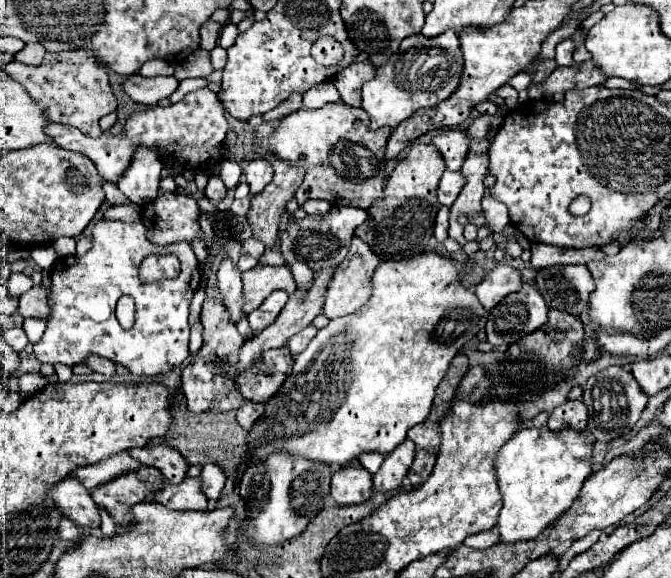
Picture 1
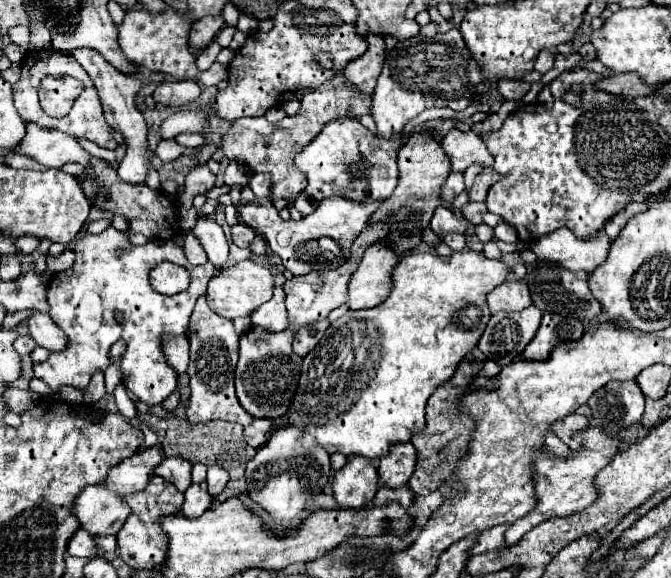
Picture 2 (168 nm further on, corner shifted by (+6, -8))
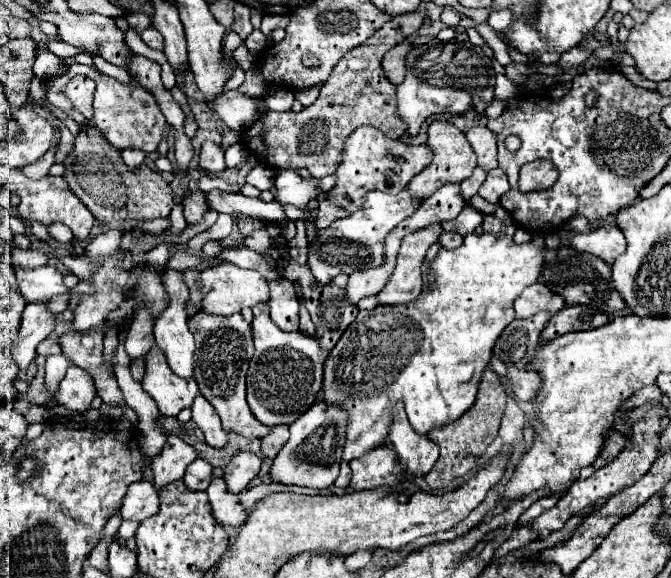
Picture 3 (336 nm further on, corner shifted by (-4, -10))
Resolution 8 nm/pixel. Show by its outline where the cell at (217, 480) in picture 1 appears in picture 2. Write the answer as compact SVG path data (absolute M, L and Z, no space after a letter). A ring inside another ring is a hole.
M210 466L208 468L208 476L206 476L206 484L208 484L208 494L210 496L218 496L224 486L228 482L228 472L218 468L218 466Z

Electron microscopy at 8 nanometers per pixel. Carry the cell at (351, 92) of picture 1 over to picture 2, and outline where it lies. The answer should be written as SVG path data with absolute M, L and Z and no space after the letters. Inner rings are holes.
M370 36L366 40L368 40L366 54L348 62L342 76L348 84L354 84L358 92L372 94L378 72L382 70L382 64L384 64L384 40L380 36Z

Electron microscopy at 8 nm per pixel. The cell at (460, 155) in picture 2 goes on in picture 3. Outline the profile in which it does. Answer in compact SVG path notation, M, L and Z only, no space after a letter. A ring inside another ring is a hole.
M472 126L466 130L466 138L472 144L476 156L478 156L478 166L488 170L498 168L496 162L496 134L488 130L486 126Z

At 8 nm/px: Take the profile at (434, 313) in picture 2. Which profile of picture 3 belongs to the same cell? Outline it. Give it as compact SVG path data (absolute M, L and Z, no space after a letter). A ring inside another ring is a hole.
M468 234L464 236L462 246L454 248L454 250L440 250L436 260L432 262L434 274L436 274L436 286L430 286L428 290L424 290L416 300L408 302L408 304L396 304L396 306L376 306L374 310L360 310L358 318L346 328L346 332L342 334L342 338L338 340L338 344L334 346L334 350L330 352L326 364L324 364L324 388L322 388L322 396L326 402L338 402L342 404L348 414L350 414L350 422L348 422L348 438L346 438L346 446L344 446L344 460L350 462L354 458L360 458L364 452L386 444L388 438L388 424L390 424L390 412L396 406L396 402L404 402L406 404L406 414L410 416L410 424L418 434L428 434L432 428L436 426L444 426L450 424L454 420L458 420L474 402L476 402L476 394L478 394L478 384L482 380L482 372L486 370L490 358L492 358L492 348L496 338L502 334L502 330L516 318L514 314L514 300L518 294L522 294L522 290L530 284L538 282L538 276L542 272L544 266L544 238L542 236L534 236L530 242L526 244L514 244L514 240L510 236L498 236L498 234Z

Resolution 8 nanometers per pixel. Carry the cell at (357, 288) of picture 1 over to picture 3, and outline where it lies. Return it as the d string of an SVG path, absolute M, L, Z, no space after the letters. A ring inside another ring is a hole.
M440 224L426 226L424 230L418 230L414 234L408 234L402 240L398 260L394 274L386 288L378 294L380 304L406 304L412 302L422 290L424 290L424 278L422 278L422 262L428 252L428 248L438 242L442 234Z

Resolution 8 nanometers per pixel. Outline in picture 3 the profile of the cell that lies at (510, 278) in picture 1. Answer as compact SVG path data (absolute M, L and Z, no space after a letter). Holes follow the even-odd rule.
M540 282L528 286L514 302L514 310L516 310L518 318L530 318L542 310L556 314L564 306L566 306L564 298L560 298L558 294L554 294L550 288L546 288Z

